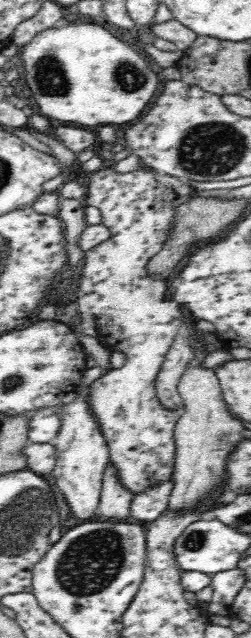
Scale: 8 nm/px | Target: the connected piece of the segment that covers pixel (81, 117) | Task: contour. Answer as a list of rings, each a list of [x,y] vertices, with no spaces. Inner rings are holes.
[[[73,23],[61,29],[44,30],[33,42],[22,46],[26,80],[42,114],[59,124],[93,129],[100,126],[124,126],[138,120],[163,86],[158,73],[150,69],[146,58],[94,23]]]

